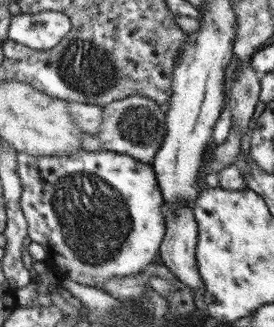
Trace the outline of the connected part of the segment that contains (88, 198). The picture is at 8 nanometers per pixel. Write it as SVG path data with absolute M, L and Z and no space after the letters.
M81 148L63 155L31 155L16 152L16 174L20 181L19 207L26 221L27 237L33 243L39 243L46 250L46 264L56 270L57 279L70 279L81 285L102 289L109 277L123 277L125 275L138 276L149 264L153 263L164 231L163 198L159 191L152 167L127 154L115 153L109 150L85 151Z

